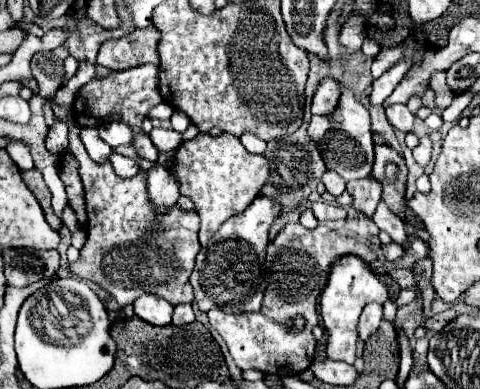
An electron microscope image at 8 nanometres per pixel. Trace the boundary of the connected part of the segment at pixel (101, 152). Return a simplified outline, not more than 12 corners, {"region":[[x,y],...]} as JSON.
{"region":[[83,128],[83,144],[95,162],[111,156],[111,146],[97,128]]}

